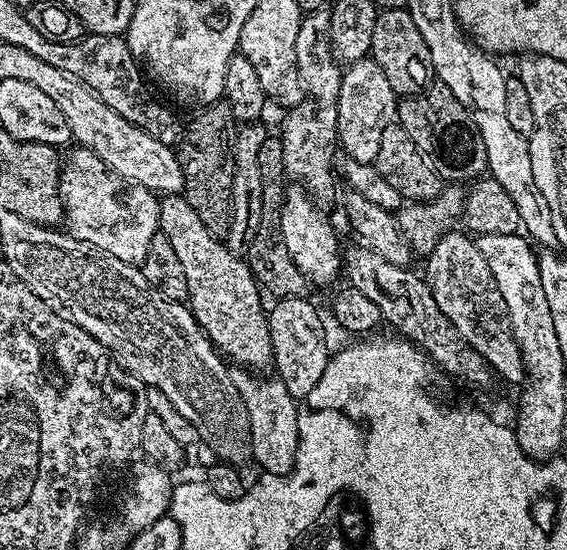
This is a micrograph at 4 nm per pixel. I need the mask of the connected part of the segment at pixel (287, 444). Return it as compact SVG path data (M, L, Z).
M236 370L232 372L232 381L242 394L242 402L246 402L246 410L250 414L250 426L252 427L252 460L261 464L264 472L275 476L286 476L296 465L298 454L298 407L297 397L286 390L286 386L279 378L263 380L263 375L253 374L248 370Z

